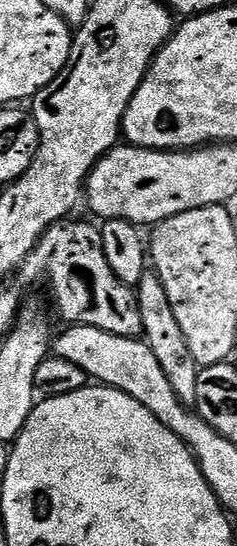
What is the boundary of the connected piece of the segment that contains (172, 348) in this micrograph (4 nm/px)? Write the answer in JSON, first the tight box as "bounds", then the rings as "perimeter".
{"bounds":[136,273,200,409],"perimeter":[[[147,273],[136,285],[138,297],[138,308],[142,314],[142,327],[144,330],[144,340],[150,347],[152,353],[156,355],[160,366],[164,369],[164,375],[168,377],[168,382],[175,390],[176,397],[179,398],[186,408],[194,409],[198,406],[198,372],[200,370],[198,362],[192,357],[188,349],[188,341],[184,341],[184,333],[176,321],[176,313],[172,313],[172,305],[168,301],[168,293],[164,285],[158,280],[157,275]]]}

